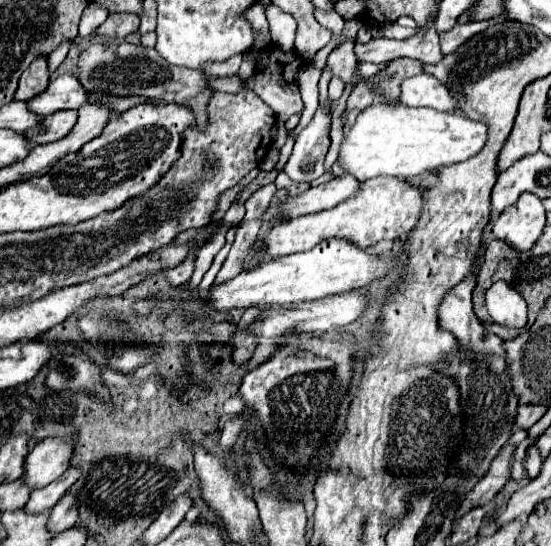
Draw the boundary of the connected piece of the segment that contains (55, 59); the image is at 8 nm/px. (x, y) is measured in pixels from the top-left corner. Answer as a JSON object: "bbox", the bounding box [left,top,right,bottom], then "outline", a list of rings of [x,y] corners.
{"bbox":[48,43,70,73],"outline":[[[64,43],[54,53],[50,53],[50,57],[48,57],[48,69],[50,69],[50,73],[54,73],[58,69],[58,65],[66,59],[68,49],[70,49],[70,43]]]}

